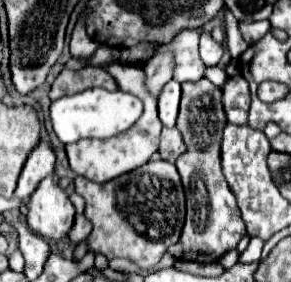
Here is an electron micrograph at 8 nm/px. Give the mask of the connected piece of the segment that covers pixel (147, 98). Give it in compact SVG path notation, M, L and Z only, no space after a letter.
M105 64L105 68L109 70L109 74L113 74L113 78L117 80L119 88L135 94L143 104L145 104L145 112L143 116L123 134L109 138L109 140L81 140L81 142L73 142L69 146L65 146L67 156L69 156L69 166L75 174L85 176L87 180L93 182L109 182L125 172L131 172L139 166L143 166L145 162L149 162L149 158L157 152L159 148L159 134L161 134L161 122L157 118L157 100L155 96L147 90L145 86L145 72L141 68L131 68L131 66L123 66L123 64Z

